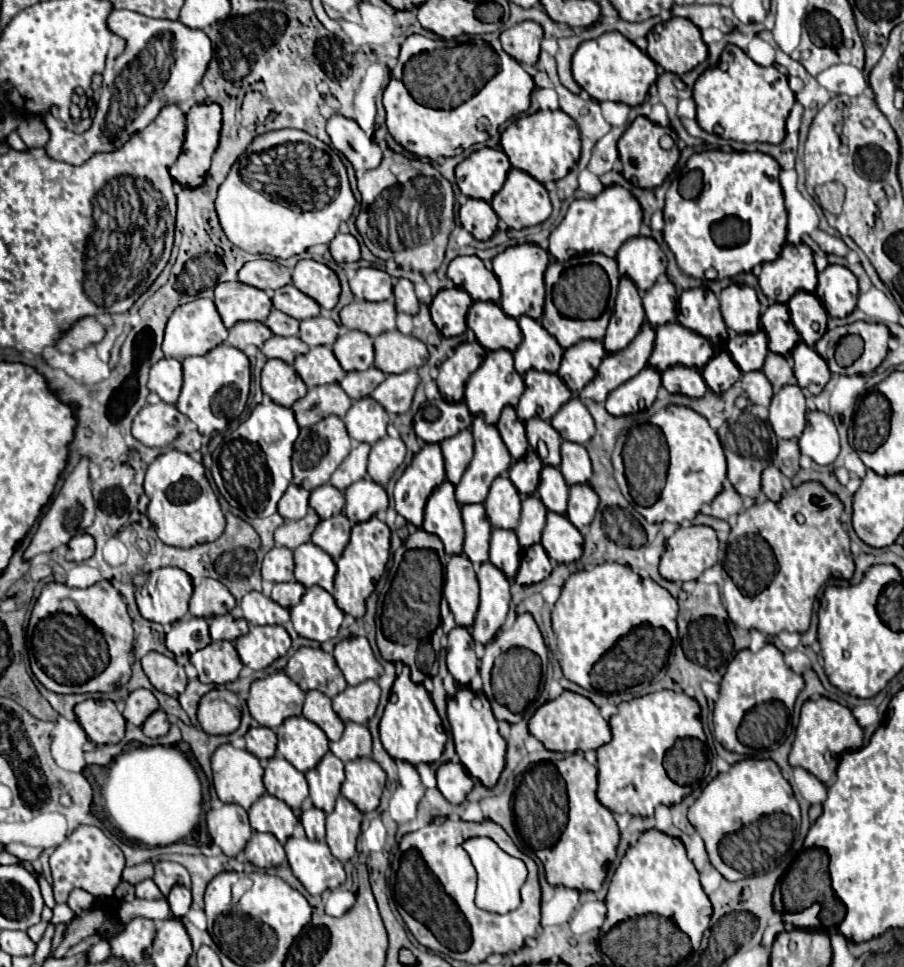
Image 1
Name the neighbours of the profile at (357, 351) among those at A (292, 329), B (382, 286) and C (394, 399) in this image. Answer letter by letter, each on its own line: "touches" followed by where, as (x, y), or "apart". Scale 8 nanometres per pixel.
A: apart
B: apart
C: apart

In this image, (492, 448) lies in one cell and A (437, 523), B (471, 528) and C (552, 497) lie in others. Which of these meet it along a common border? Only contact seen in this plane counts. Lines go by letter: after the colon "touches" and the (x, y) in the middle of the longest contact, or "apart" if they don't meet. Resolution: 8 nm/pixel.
A: touches (455, 496)
B: touches (471, 503)
C: apart

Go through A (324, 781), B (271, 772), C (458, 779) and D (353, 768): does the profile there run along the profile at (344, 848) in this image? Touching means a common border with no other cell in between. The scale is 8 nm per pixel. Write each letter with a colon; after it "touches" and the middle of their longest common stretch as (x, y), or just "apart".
A: touches (334, 806)
B: apart
C: apart
D: touches (352, 803)

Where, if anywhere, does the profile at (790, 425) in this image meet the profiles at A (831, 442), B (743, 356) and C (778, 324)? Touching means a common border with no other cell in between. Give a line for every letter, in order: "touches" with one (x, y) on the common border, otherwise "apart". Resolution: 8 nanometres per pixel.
A: touches (805, 424)
B: apart
C: apart

